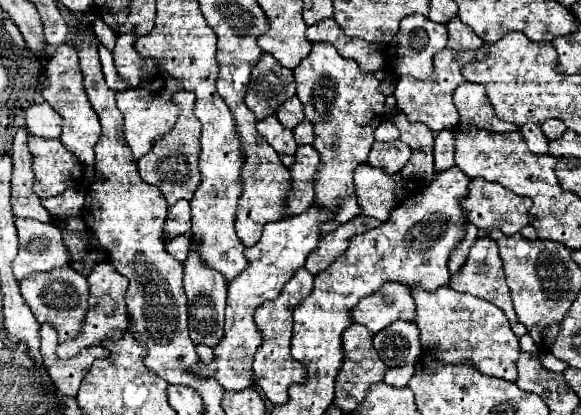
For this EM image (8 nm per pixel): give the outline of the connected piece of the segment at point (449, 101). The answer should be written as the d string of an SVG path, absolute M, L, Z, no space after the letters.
M485 42L479 50L469 50L461 52L461 56L453 56L451 50L441 50L433 58L433 76L429 80L415 80L413 76L399 76L397 88L395 88L395 98L397 98L397 110L407 116L409 122L423 122L429 126L433 134L445 130L445 128L455 128L459 124L459 114L453 104L453 92L459 84L465 82L461 76L461 66L465 66L469 60L483 58L487 54L489 44Z

